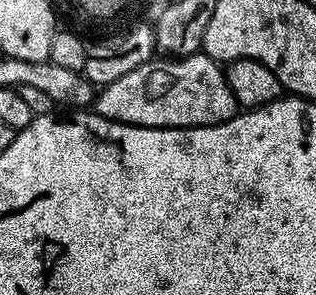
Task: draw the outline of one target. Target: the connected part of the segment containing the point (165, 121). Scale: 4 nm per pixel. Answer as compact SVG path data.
M198 51L180 59L154 59L148 65L135 67L135 71L127 71L123 79L115 79L115 83L104 86L96 94L95 112L108 121L145 125L148 129L198 129L230 121L237 116L239 106L235 95L231 95L231 87L227 87L224 68Z

